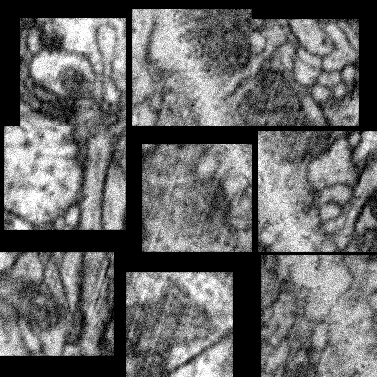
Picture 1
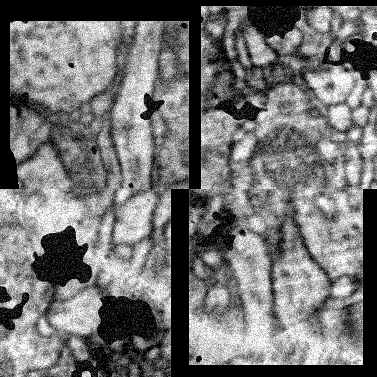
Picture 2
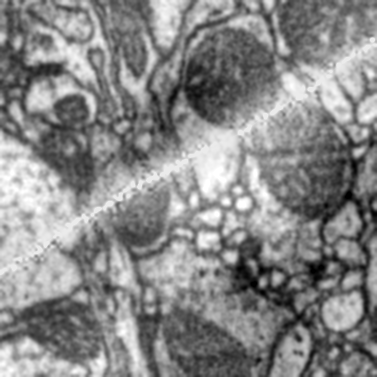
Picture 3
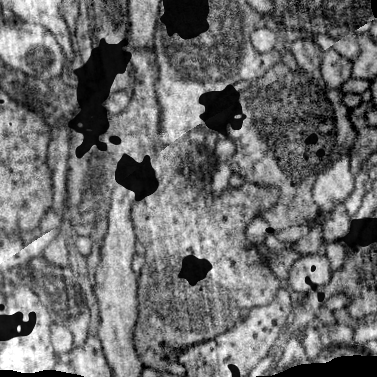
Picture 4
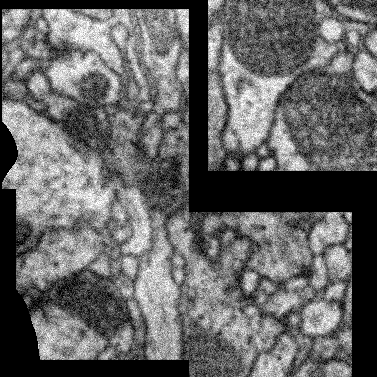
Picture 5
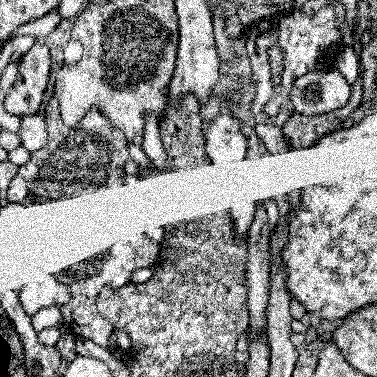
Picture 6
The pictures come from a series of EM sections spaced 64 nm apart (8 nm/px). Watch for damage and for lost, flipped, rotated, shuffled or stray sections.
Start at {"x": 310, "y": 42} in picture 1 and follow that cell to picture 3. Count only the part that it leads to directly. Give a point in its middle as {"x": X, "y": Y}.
{"x": 353, "y": 83}

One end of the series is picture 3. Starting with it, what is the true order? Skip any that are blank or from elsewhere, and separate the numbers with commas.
3, 5, 4, 1, 6, 2

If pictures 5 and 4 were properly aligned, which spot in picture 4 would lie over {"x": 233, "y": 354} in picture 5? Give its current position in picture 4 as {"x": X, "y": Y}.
{"x": 228, "y": 302}

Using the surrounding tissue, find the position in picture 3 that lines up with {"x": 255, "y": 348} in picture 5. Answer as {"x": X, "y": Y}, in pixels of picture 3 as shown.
{"x": 272, "y": 343}

